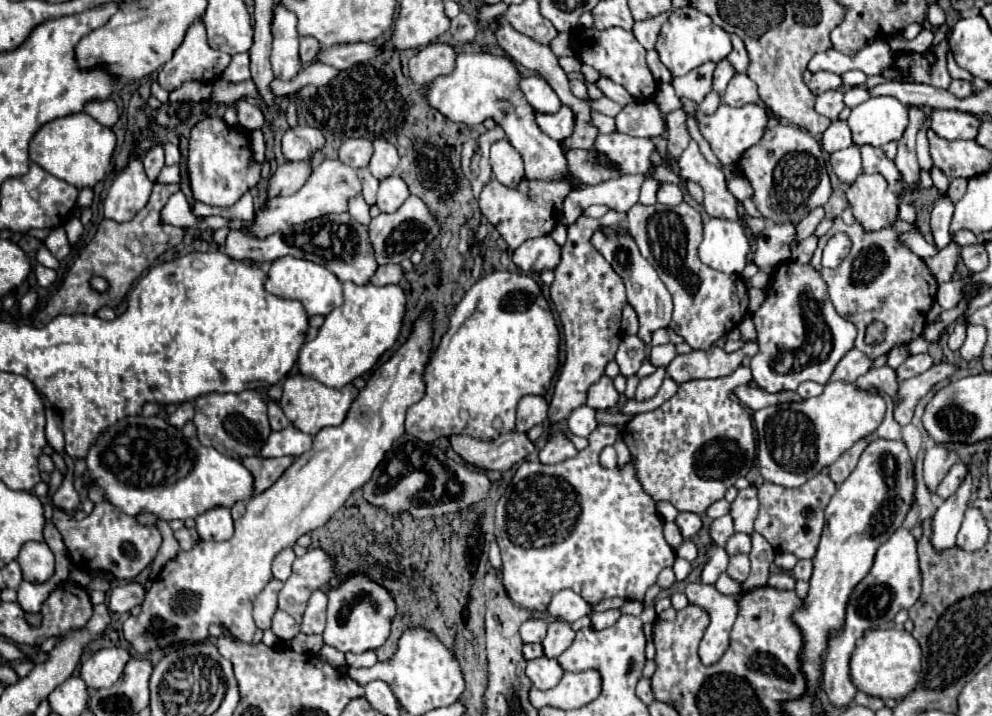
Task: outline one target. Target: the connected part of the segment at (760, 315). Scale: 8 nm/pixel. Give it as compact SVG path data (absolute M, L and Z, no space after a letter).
M788 261L774 271L768 295L752 319L758 333L758 353L750 363L752 379L760 389L768 393L778 393L784 389L796 391L796 387L804 381L828 381L836 363L854 347L856 339L856 327L834 311L822 277L810 265L800 265L796 261Z

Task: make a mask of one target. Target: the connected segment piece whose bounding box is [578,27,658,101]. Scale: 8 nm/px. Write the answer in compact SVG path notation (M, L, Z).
M620 27L612 29L580 29L582 33L582 43L580 43L580 53L578 59L590 67L594 67L602 77L622 85L636 101L648 101L652 99L656 91L656 79L652 77L648 65L646 65L646 51L644 47L636 41L636 37L630 31L624 31Z

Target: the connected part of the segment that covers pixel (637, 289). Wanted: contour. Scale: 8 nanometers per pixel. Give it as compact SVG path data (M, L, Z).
M594 231L592 235L592 245L598 253L602 253L602 257L612 265L612 269L622 277L624 285L626 285L626 293L628 293L628 303L634 307L636 315L638 315L638 337L650 345L652 339L652 331L668 327L670 319L672 319L672 297L666 289L666 285L660 281L658 273L654 271L654 267L640 255L640 249L636 245L636 241L628 235L628 233L620 233L614 231L614 235L606 235L604 231Z

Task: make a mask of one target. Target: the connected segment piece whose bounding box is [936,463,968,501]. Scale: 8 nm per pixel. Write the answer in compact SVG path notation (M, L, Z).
M956 463L956 465L950 469L950 473L944 477L944 481L938 485L938 491L936 491L936 495L938 495L942 501L944 501L944 499L948 499L950 495L954 495L954 493L956 493L956 489L960 487L960 483L964 481L966 473L968 473L966 465L962 465L962 463Z

